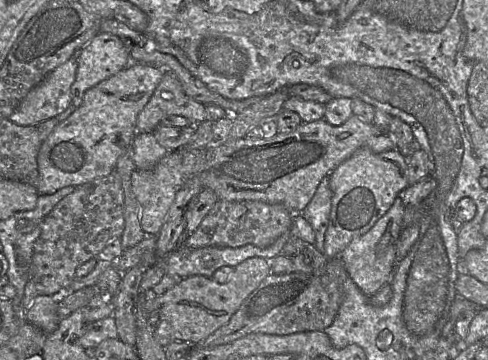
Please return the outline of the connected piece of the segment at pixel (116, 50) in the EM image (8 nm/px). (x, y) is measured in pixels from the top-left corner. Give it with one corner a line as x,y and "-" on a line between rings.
99,32
80,50
76,79
71,86
72,105
80,107
86,91
124,70
129,58
128,44
120,37

